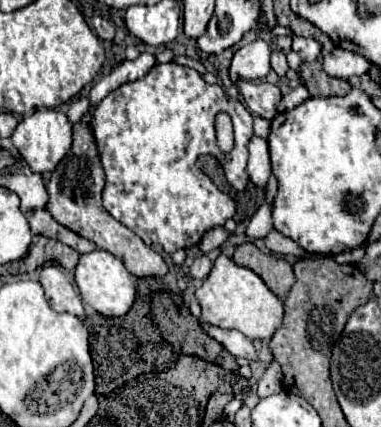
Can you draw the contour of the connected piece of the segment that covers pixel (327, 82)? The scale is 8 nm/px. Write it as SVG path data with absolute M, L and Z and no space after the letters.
M323 56L299 68L299 76L307 84L309 94L311 96L345 96L348 94L351 90L349 82L327 76L321 64L323 64Z

